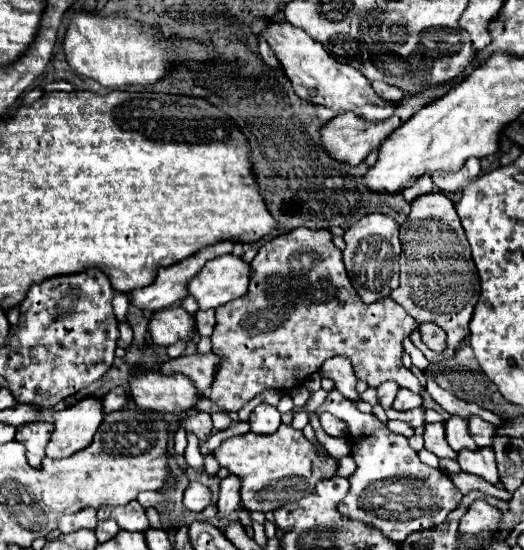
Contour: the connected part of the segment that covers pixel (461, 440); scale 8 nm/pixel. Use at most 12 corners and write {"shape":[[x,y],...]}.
{"shape":[[452,416],[446,440],[452,450],[478,448],[466,430],[466,420]]}

